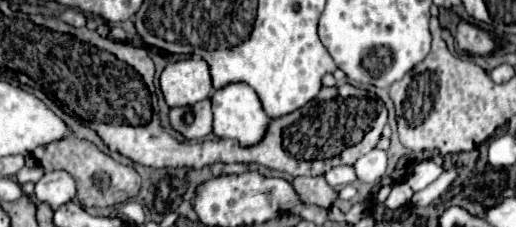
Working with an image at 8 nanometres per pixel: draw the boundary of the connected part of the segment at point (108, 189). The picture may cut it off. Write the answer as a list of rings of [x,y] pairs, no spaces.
[[[64,138],[62,142],[54,142],[54,146],[40,146],[34,150],[38,164],[44,170],[66,170],[78,182],[78,202],[82,206],[114,206],[122,204],[122,194],[134,194],[140,190],[140,174],[132,166],[118,164],[108,154],[100,152],[92,142],[80,138]]]

